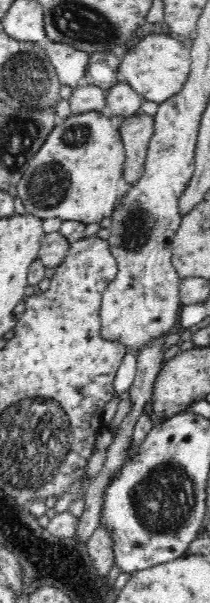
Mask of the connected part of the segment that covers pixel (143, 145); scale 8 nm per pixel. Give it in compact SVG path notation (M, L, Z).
M145 114L126 118L119 128L126 154L124 180L130 187L134 187L144 174L153 128L153 117Z

